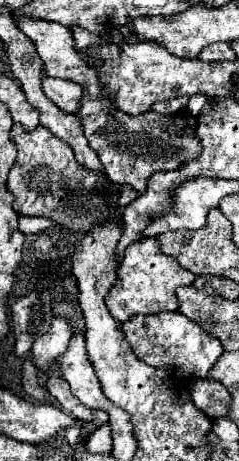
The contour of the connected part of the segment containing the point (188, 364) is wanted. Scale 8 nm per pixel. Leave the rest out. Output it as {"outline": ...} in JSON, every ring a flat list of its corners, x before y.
{"outline":[[165,311,155,315,135,315,131,321,125,321,121,329,129,345,133,347,137,359,145,361,151,367,175,371,171,375,177,379,199,379,199,377,203,379,223,353,219,339,207,335,207,331,203,331,197,323,179,313]]}

